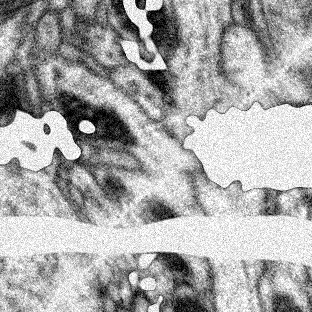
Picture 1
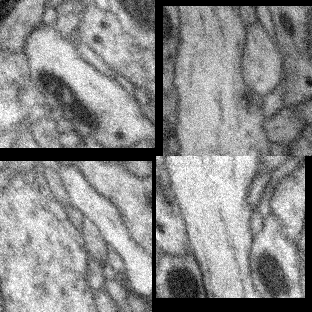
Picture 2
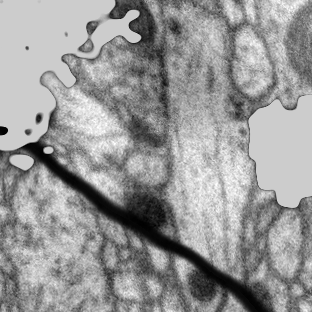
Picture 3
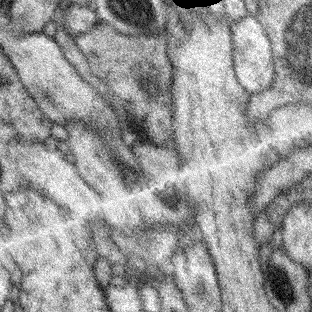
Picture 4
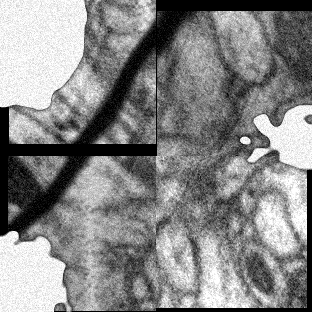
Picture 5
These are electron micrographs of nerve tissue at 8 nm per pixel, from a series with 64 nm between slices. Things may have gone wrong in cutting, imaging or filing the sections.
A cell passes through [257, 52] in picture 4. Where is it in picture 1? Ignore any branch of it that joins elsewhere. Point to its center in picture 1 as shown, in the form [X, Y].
[241, 54]

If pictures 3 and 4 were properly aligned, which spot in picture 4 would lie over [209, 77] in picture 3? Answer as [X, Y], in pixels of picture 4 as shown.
[210, 70]

